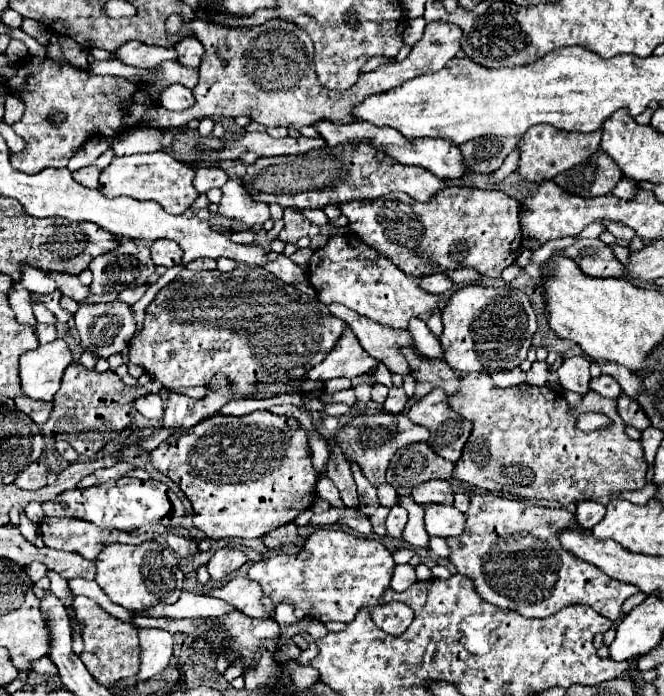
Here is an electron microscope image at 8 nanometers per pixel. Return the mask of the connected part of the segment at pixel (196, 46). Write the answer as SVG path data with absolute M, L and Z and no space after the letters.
M187 36L185 40L181 40L177 46L175 46L177 54L179 54L179 62L187 68L199 68L201 60L203 60L203 44L193 38L193 36Z

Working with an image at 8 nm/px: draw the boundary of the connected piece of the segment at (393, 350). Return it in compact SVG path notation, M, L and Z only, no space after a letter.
M331 304L329 312L347 322L359 336L361 346L371 356L377 356L377 360L381 360L389 372L401 376L411 374L403 348L415 348L415 342L407 330L393 330L381 324L373 324L373 320L365 320L365 316L357 316L357 312L341 308L341 304Z

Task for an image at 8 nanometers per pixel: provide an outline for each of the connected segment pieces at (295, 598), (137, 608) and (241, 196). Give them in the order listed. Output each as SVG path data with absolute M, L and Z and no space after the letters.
M317 528L297 556L273 556L261 560L251 566L249 578L257 580L275 604L289 600L295 608L301 608L319 622L351 622L357 610L367 606L373 622L381 630L396 636L409 628L415 614L407 604L379 604L379 596L391 584L393 568L393 556L379 540L357 538L343 530Z
M149 540L141 546L109 544L103 548L95 564L97 564L95 582L99 584L99 588L109 596L113 604L119 604L129 612L141 612L157 604L177 602L185 580L183 572L177 566L175 554L157 540Z
M227 180L221 188L223 196L219 202L219 216L241 220L247 226L259 226L269 220L269 206L267 204L253 204L245 190L241 188L241 180Z

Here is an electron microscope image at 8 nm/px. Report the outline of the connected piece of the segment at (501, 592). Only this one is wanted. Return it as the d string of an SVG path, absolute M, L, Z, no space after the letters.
M475 494L471 496L471 506L465 516L467 516L465 536L447 538L451 548L451 564L457 568L461 576L467 576L475 582L475 590L483 600L499 608L515 610L525 618L547 618L565 606L585 604L591 606L601 616L615 622L621 618L621 604L629 596L639 592L637 586L611 580L603 570L577 558L575 554L571 554L561 546L559 532L579 528L575 516L565 508L545 508L527 500L523 502L523 500L499 498L495 494Z

